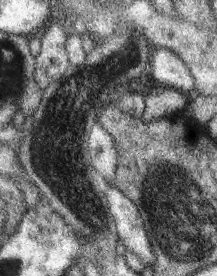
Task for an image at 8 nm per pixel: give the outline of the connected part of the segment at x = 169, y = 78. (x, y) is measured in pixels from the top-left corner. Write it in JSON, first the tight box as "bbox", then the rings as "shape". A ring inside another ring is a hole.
{"bbox":[150,48,195,94],"shape":[[[157,48],[150,54],[152,81],[186,94],[194,94],[195,79],[187,64],[175,53]]]}

